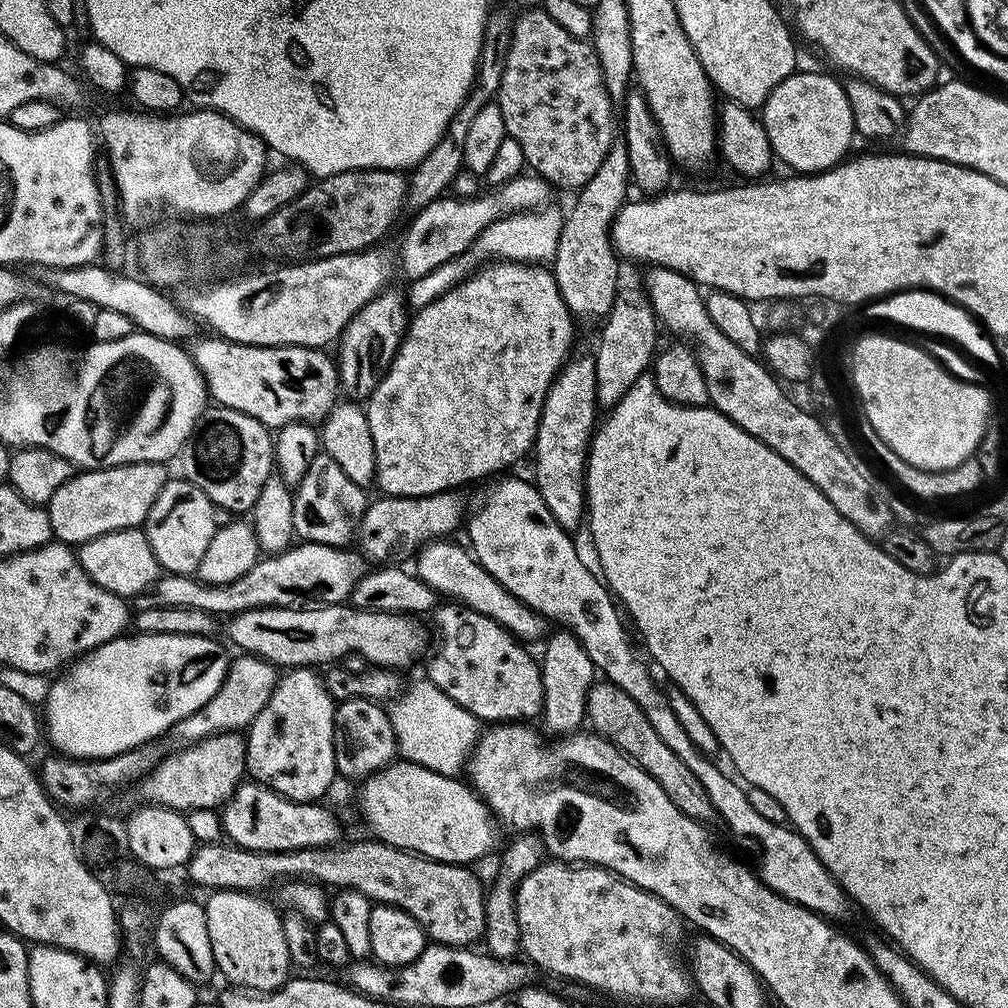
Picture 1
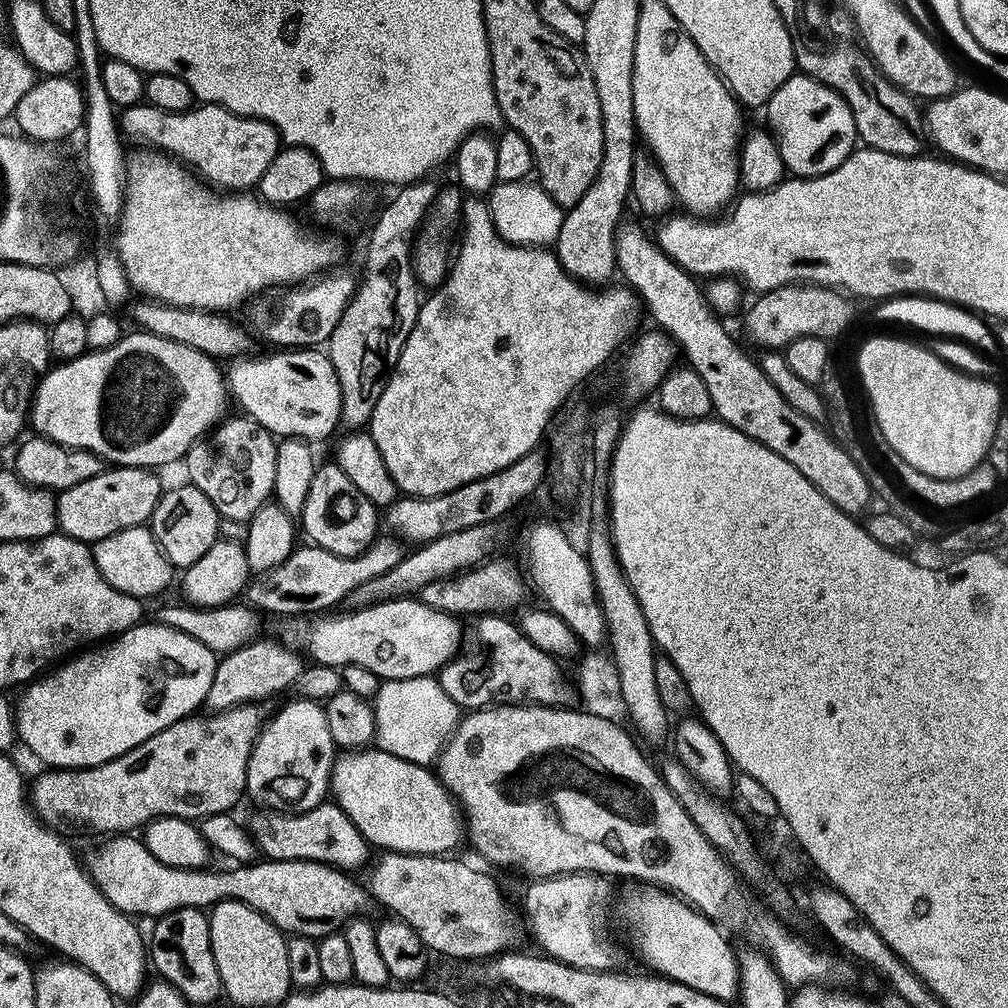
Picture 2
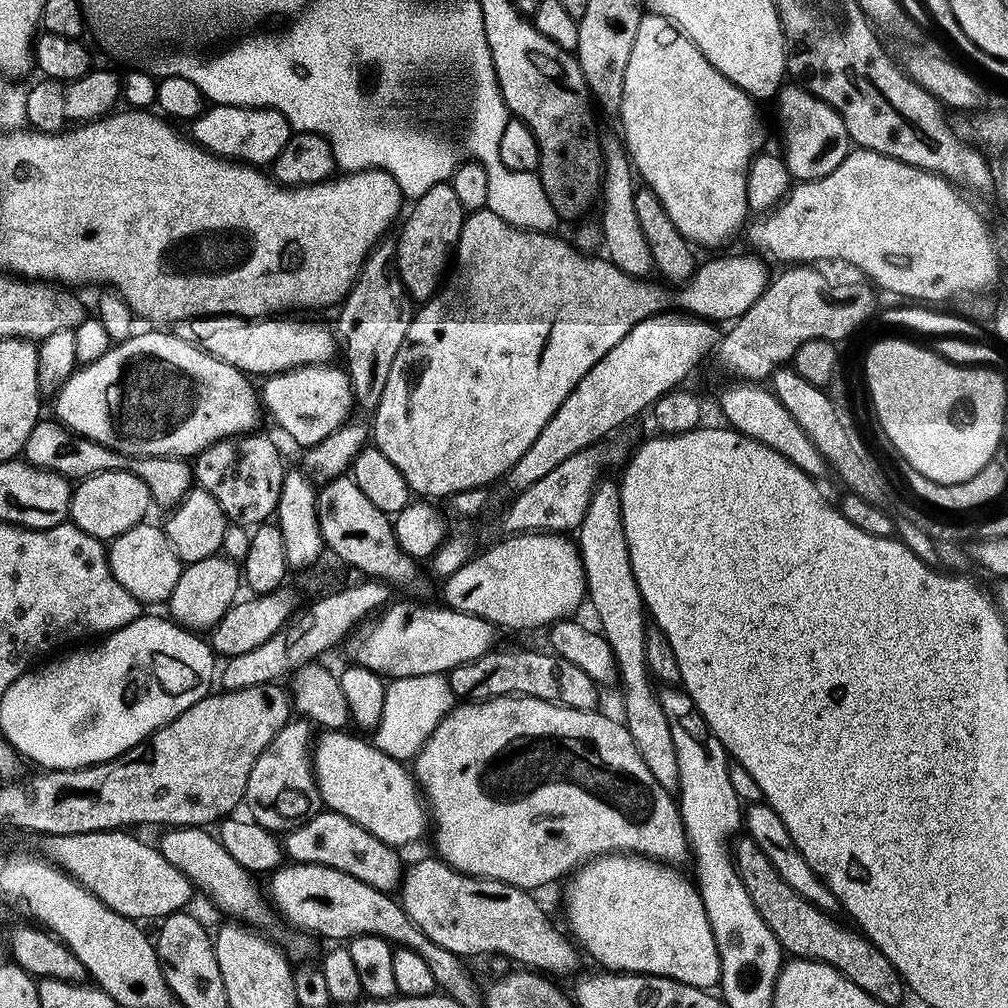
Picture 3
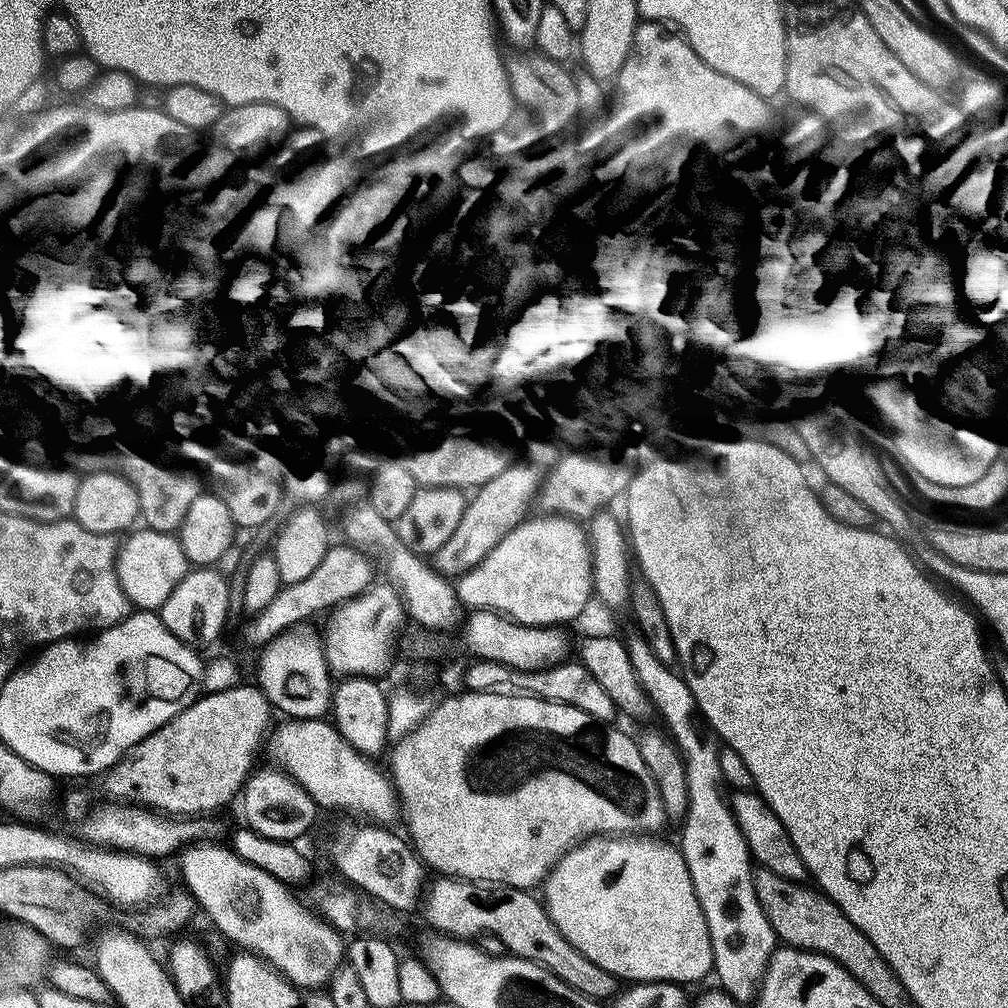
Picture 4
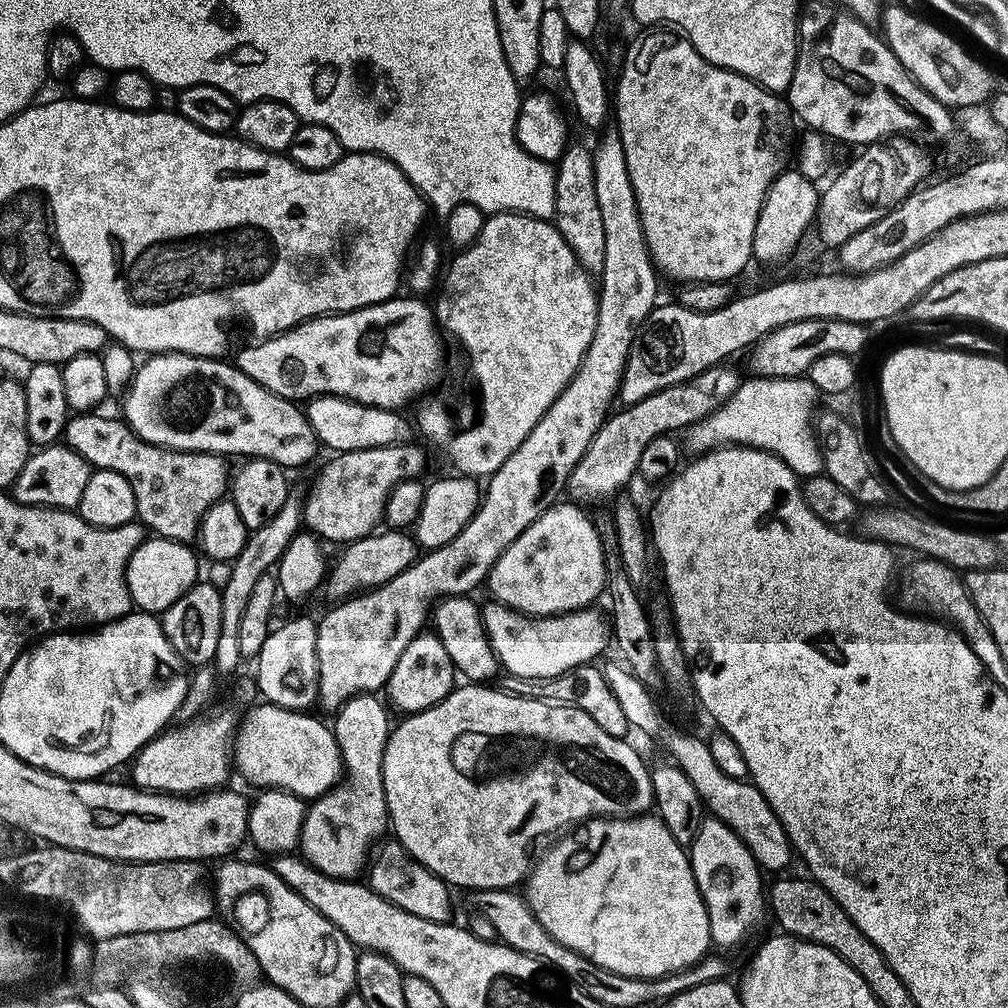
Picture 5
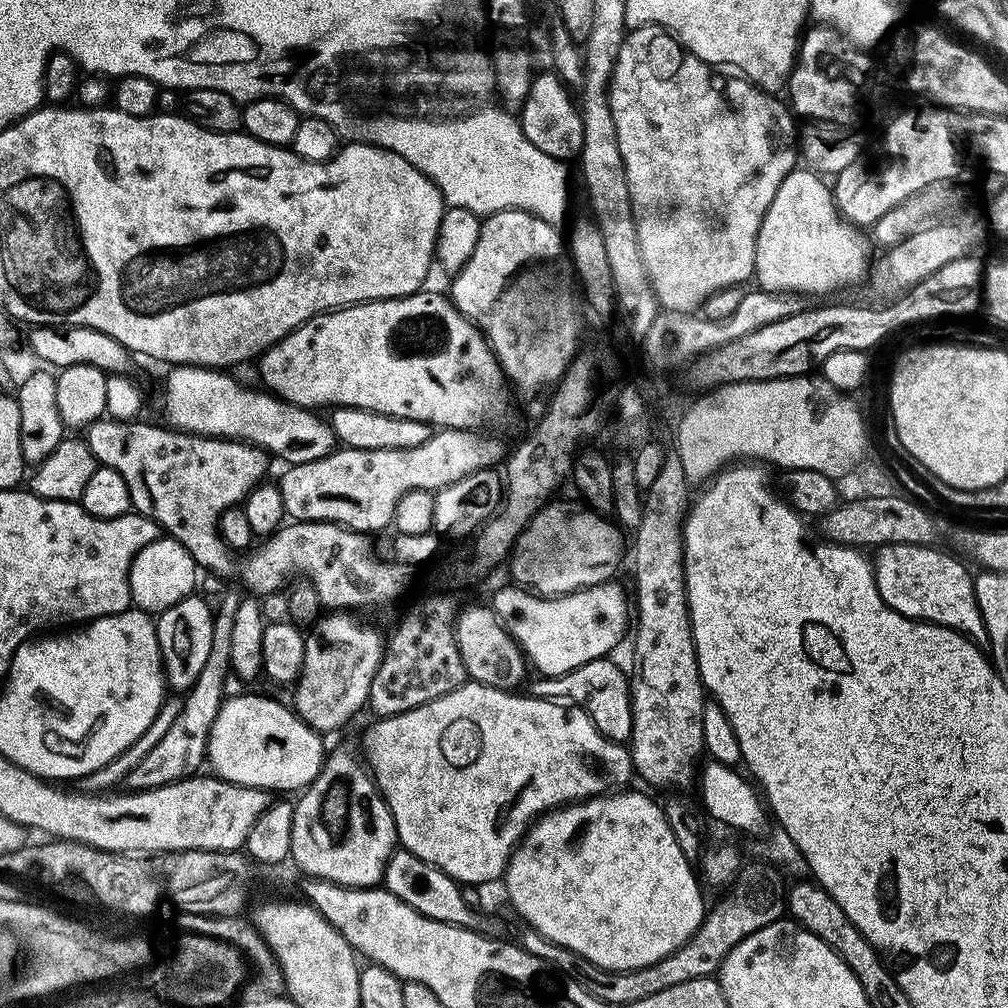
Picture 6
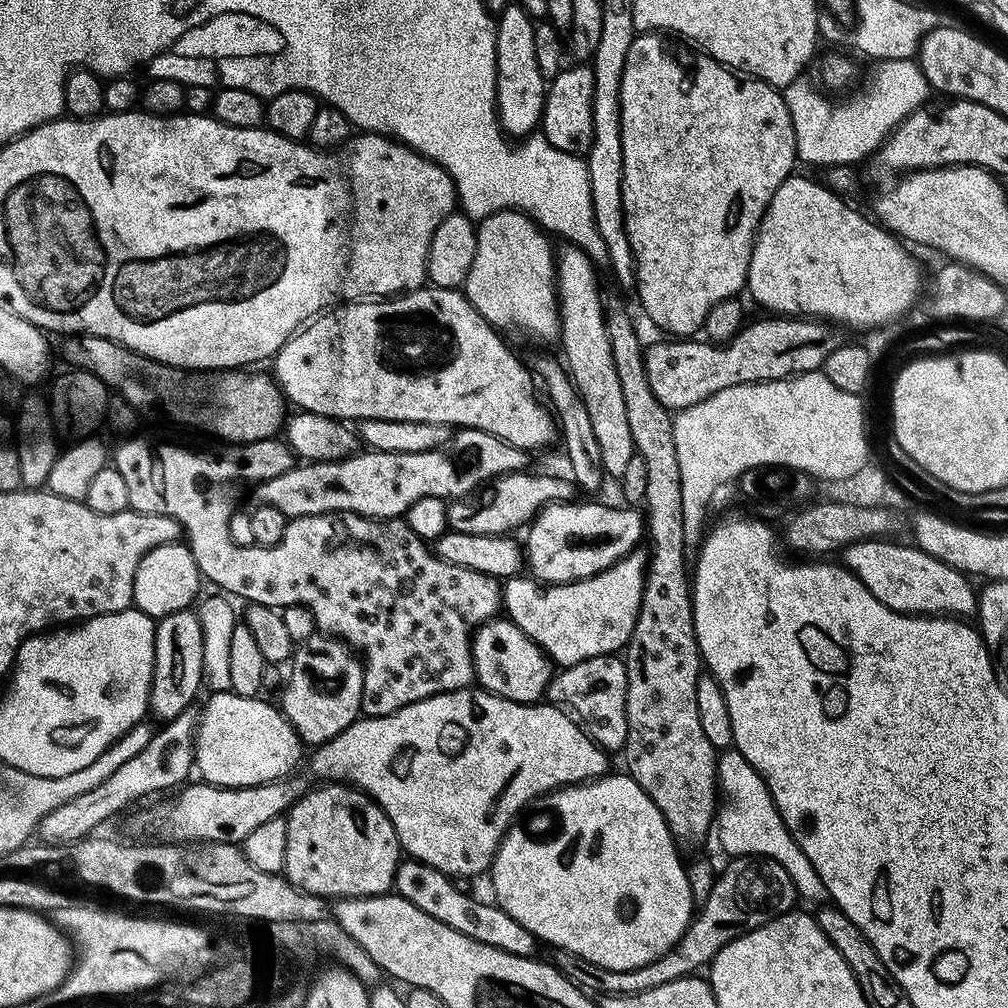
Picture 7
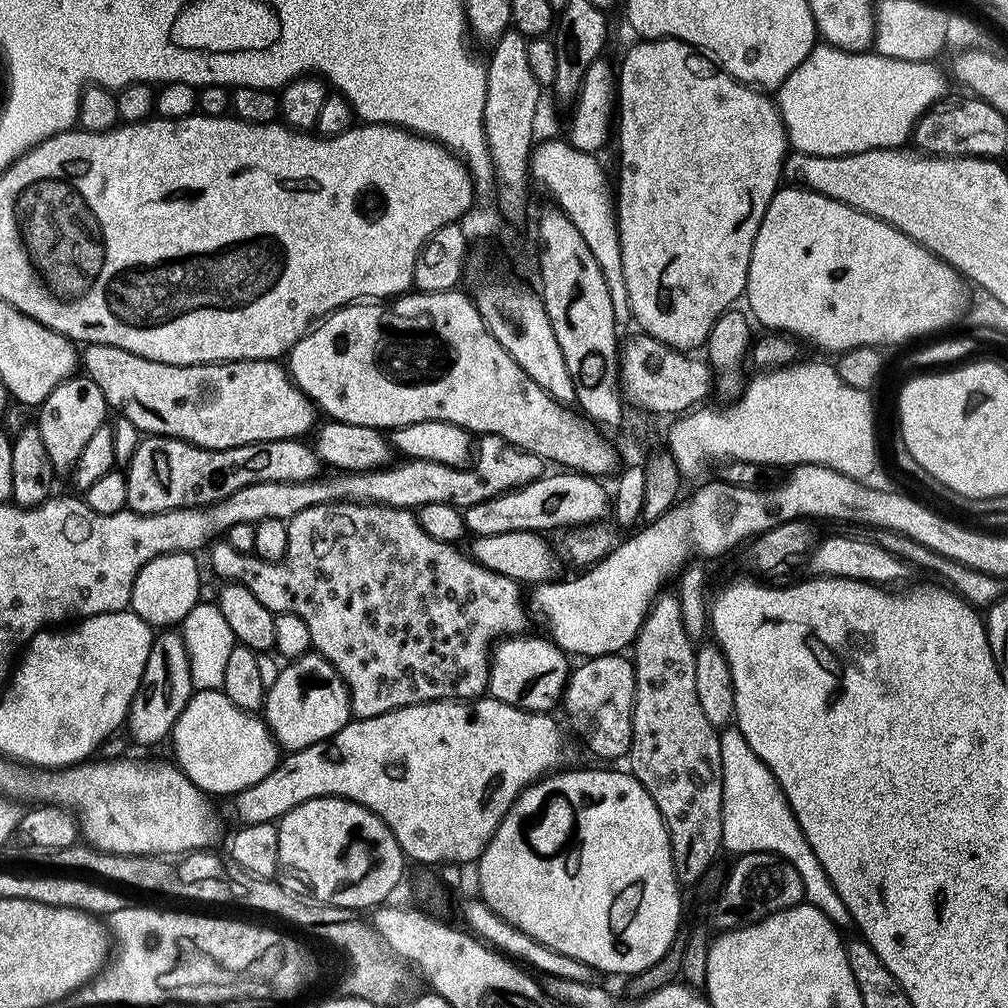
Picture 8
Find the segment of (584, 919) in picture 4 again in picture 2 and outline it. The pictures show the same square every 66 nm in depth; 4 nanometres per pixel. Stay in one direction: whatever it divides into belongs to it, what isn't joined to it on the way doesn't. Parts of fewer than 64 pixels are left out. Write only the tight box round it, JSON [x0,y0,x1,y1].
[630,886,739,1001]

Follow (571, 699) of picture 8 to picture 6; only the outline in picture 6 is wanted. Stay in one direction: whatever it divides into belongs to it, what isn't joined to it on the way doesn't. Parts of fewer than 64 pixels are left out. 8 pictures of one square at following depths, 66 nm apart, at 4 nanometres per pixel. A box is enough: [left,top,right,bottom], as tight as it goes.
[530,658,632,744]

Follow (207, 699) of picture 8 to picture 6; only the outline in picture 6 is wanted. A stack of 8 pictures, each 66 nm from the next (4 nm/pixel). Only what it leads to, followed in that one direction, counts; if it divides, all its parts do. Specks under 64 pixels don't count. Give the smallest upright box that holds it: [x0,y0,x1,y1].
[206,696,326,794]

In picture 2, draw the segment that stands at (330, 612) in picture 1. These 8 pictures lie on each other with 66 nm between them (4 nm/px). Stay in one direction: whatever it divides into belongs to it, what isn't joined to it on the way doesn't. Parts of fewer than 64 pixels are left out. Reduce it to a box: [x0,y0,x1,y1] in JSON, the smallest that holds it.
[279,598,461,681]

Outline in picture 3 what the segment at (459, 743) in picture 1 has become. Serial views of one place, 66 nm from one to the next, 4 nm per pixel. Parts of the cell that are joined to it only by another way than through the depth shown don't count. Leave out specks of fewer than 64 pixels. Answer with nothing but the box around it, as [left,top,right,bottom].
[374,674,458,762]

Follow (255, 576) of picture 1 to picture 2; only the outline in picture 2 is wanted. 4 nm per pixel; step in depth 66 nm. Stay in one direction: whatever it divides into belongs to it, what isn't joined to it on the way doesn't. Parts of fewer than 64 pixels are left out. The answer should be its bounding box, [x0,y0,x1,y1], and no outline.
[246,538,406,618]

